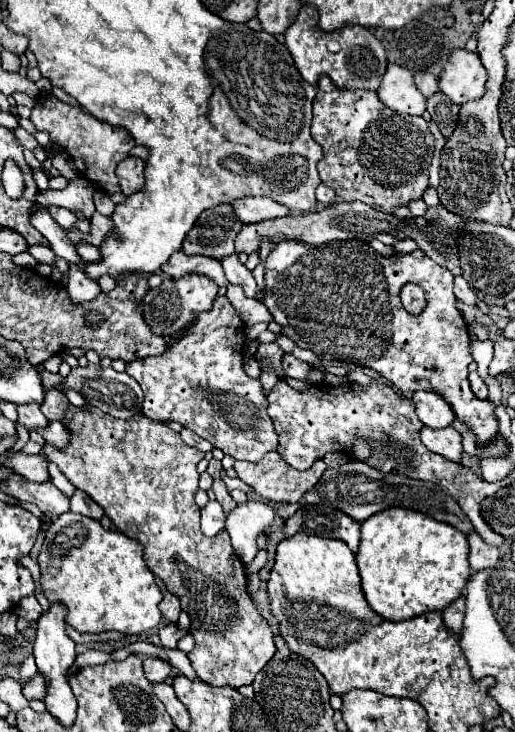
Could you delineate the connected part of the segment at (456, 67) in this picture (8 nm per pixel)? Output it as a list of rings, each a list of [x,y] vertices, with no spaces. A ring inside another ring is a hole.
[[[458,49],[448,59],[438,85],[440,91],[454,103],[464,105],[472,99],[480,99],[486,93],[486,69],[476,53]]]

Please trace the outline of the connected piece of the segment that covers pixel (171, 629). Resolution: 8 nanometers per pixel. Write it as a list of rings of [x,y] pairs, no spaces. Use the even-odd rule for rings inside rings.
[[[174,623],[172,625],[166,625],[166,627],[162,627],[160,629],[160,641],[162,641],[162,645],[166,647],[166,649],[176,649],[176,643],[178,643],[178,639],[184,635],[186,631],[180,631]]]

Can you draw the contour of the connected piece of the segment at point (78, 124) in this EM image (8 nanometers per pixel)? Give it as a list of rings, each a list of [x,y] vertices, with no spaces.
[[[40,95],[36,101],[36,107],[32,109],[30,119],[34,121],[38,131],[48,131],[52,141],[66,149],[66,153],[76,163],[76,169],[86,179],[90,179],[96,187],[100,187],[106,193],[118,193],[120,191],[120,185],[118,185],[114,171],[116,171],[118,163],[122,159],[126,159],[130,149],[136,145],[136,141],[132,139],[132,135],[126,129],[98,121],[92,115],[84,113],[80,107],[62,103],[54,95]]]

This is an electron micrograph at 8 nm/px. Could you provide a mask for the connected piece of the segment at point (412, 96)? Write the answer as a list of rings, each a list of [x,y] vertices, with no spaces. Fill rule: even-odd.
[[[390,63],[386,75],[382,77],[378,97],[386,107],[390,107],[396,113],[422,115],[426,111],[426,97],[418,91],[412,73],[406,67]]]

